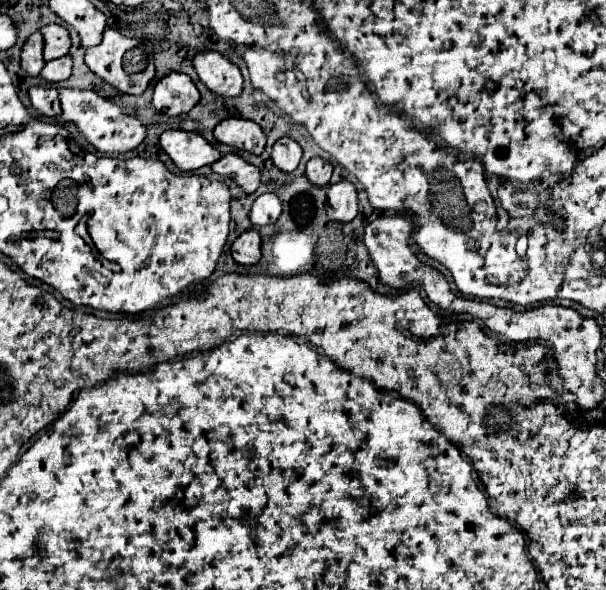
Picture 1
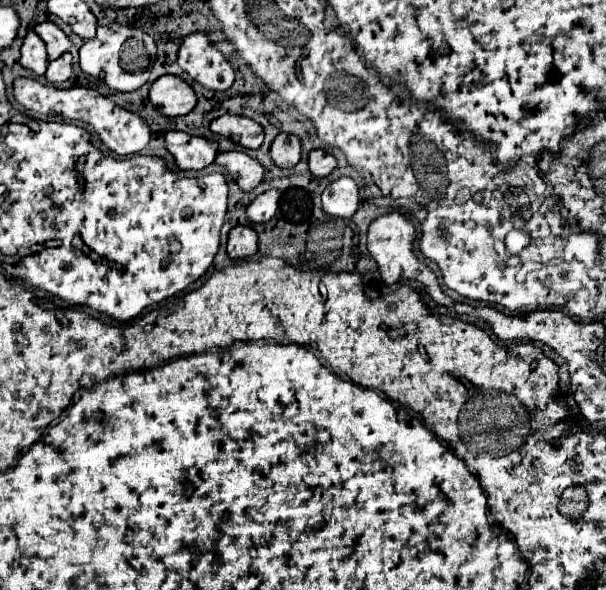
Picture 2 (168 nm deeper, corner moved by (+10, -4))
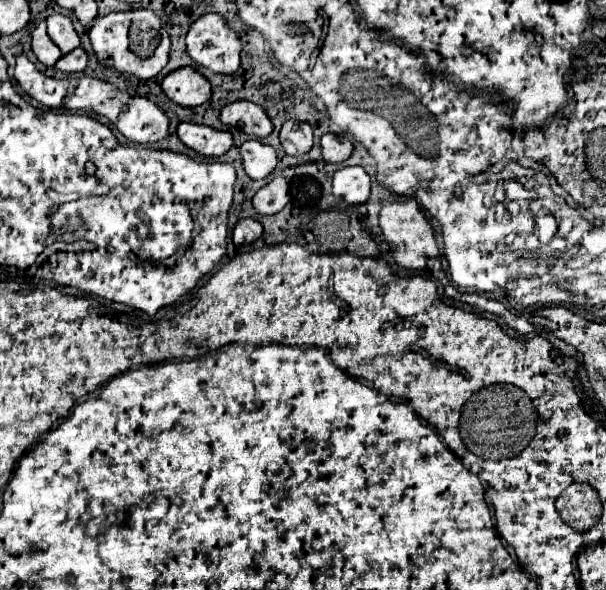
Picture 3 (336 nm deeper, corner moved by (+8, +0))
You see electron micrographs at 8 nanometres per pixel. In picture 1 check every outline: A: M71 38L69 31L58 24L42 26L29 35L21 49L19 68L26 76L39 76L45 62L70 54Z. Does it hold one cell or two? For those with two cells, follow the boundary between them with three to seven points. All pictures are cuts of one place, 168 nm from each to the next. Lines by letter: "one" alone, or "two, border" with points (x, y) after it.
A: two, border (39, 30), (43, 42), (42, 57), (45, 61)

